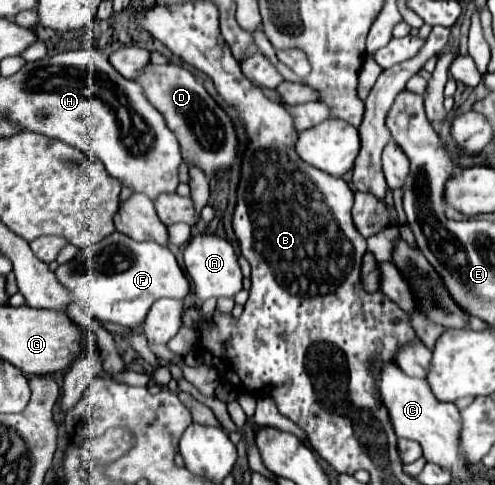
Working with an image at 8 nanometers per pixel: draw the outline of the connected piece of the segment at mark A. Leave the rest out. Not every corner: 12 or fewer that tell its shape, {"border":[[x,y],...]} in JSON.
{"border":[[195,235],[185,269],[199,301],[233,299],[241,267],[229,241]]}

